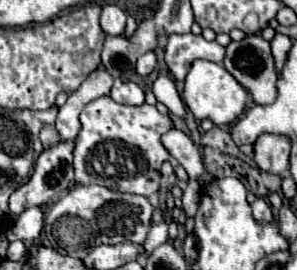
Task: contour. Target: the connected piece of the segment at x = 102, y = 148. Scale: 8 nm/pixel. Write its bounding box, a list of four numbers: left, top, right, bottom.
[74,96,174,196]

